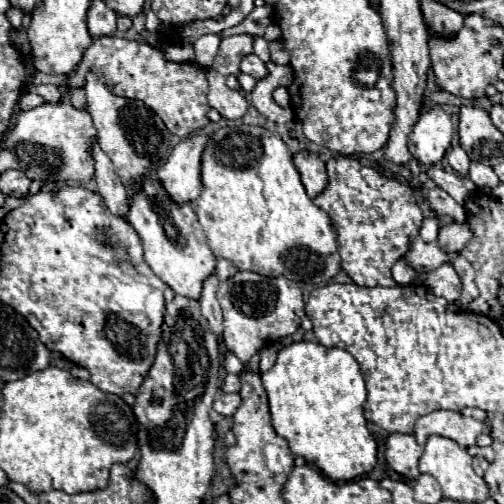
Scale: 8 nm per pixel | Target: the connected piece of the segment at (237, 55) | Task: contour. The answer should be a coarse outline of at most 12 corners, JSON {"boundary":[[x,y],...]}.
{"boundary":[[250,34],[220,42],[214,70],[238,74],[240,60],[252,54]]}

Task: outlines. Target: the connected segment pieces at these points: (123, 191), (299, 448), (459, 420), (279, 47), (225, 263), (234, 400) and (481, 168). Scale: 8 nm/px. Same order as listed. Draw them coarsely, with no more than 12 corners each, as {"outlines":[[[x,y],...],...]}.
{"outlines":[[[92,142],[94,180],[114,216],[126,216],[130,192],[112,162]],[[294,342],[262,374],[272,426],[330,480],[376,464],[356,360]],[[452,410],[416,420],[420,446],[438,434],[468,448],[484,424]],[[282,40],[270,42],[272,62],[288,64],[288,54]],[[218,260],[218,280],[228,280],[238,268],[230,260]],[[220,392],[214,410],[232,416],[242,404],[240,394]],[[480,162],[470,164],[468,178],[480,188],[496,188],[500,178]]]}

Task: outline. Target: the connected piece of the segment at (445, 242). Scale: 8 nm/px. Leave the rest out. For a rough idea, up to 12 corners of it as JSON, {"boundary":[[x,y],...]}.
{"boundary":[[468,224],[440,228],[438,246],[454,254],[468,244]]}

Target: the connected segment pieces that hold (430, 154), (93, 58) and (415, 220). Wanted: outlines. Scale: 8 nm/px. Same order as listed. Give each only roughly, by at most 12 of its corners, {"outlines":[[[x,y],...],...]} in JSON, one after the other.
{"outlines":[[[430,108],[414,124],[408,148],[438,164],[452,142],[452,120]],[[100,36],[60,86],[96,72],[178,138],[210,124],[208,80],[148,42]],[[332,158],[314,198],[358,286],[390,268],[424,220],[412,188]]]}

